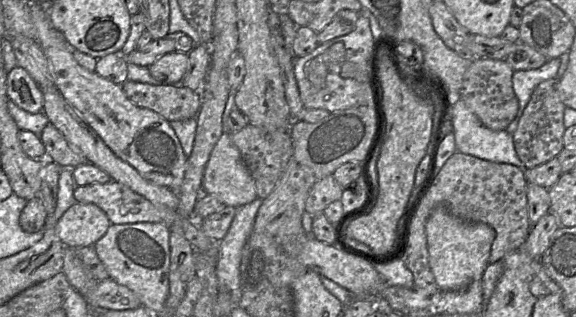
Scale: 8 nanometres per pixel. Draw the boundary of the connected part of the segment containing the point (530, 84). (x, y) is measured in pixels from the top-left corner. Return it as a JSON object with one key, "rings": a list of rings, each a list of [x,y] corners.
{"rings":[[[553,58],[539,68],[513,72],[512,87],[519,103],[516,117],[522,115],[537,85],[556,77],[559,65],[560,59]]]}

